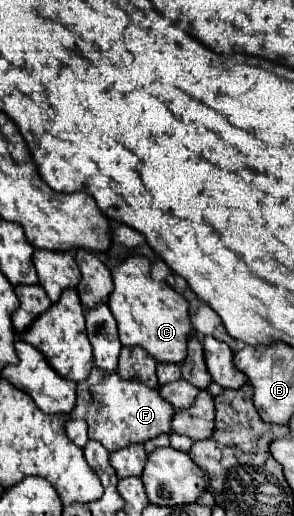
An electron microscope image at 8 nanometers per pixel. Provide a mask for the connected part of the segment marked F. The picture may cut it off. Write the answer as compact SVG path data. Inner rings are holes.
M98 367L92 369L90 377L78 383L78 401L72 419L84 419L88 423L88 437L100 441L108 451L124 449L132 443L146 443L162 433L172 433L170 423L176 409L162 399L158 389L150 389L138 381L124 381L118 373L104 375Z

